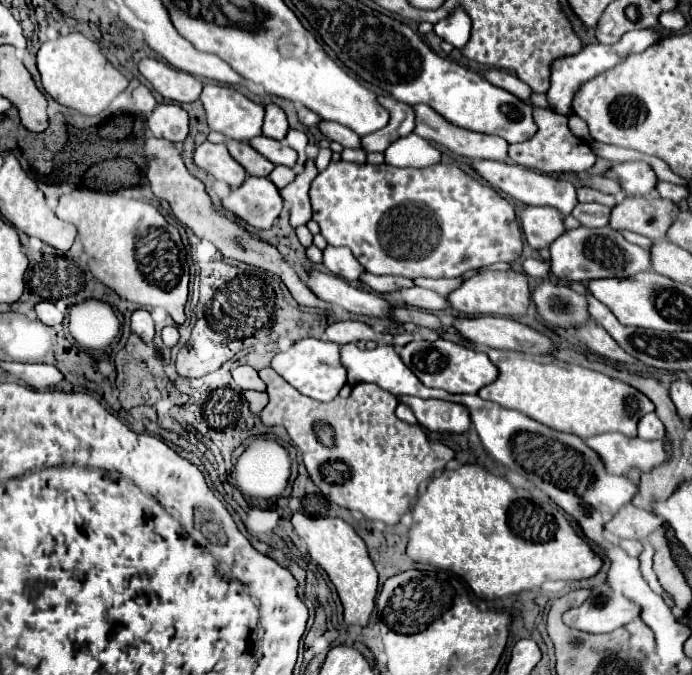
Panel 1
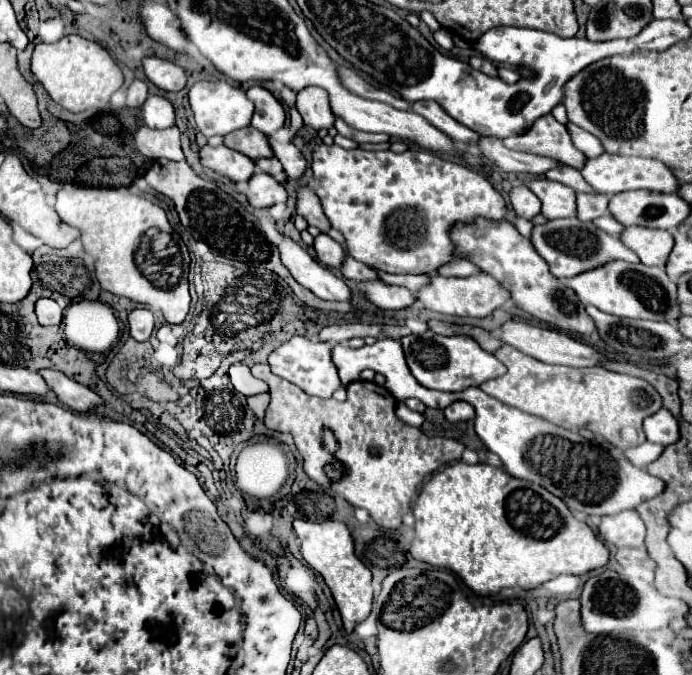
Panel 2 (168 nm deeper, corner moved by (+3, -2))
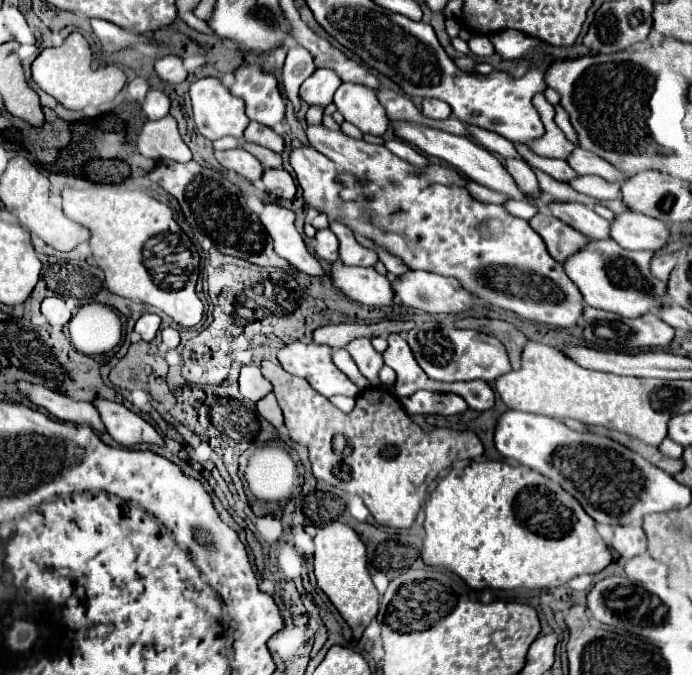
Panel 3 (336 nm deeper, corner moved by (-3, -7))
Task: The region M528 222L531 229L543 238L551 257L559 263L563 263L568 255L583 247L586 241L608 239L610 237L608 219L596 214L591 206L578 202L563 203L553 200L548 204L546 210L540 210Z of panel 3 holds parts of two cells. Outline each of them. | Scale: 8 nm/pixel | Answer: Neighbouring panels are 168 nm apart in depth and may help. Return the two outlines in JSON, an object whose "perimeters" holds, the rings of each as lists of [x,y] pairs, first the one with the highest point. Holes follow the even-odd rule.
{"perimeters":[[[[553,200],[548,204],[548,212],[563,220],[568,226],[580,232],[590,240],[608,239],[610,223],[608,219],[599,216],[591,206],[578,202],[558,202]]],[[[547,209],[537,212],[528,222],[531,229],[543,238],[551,257],[559,263],[563,263],[568,255],[578,251],[586,241],[590,241],[589,238],[568,226],[566,222],[551,215]]]]}

